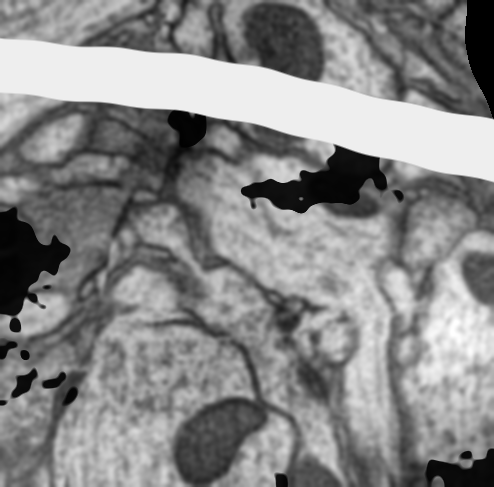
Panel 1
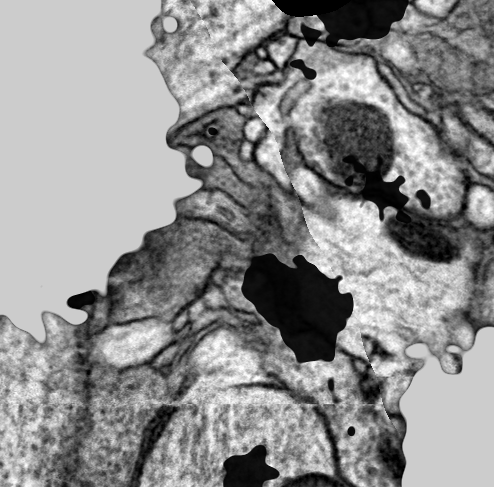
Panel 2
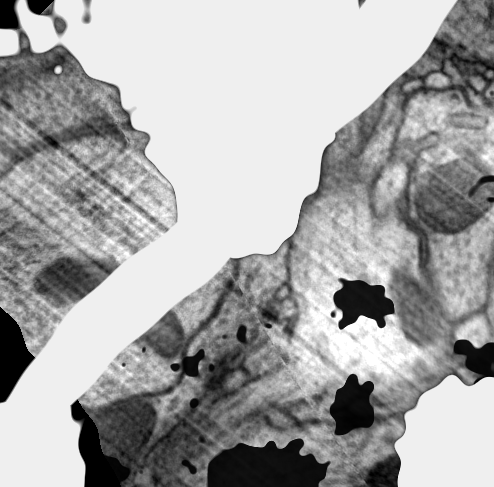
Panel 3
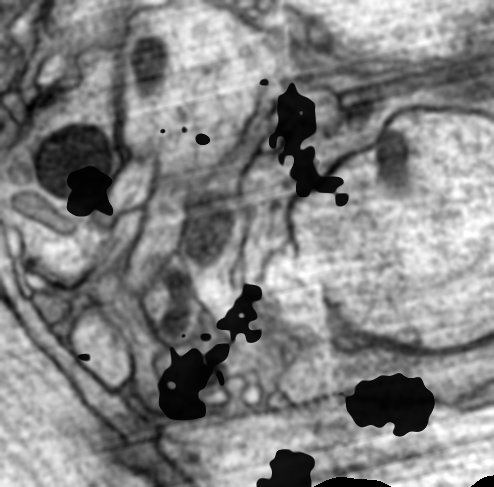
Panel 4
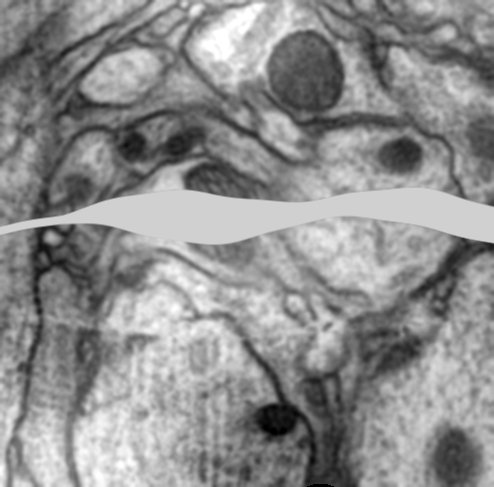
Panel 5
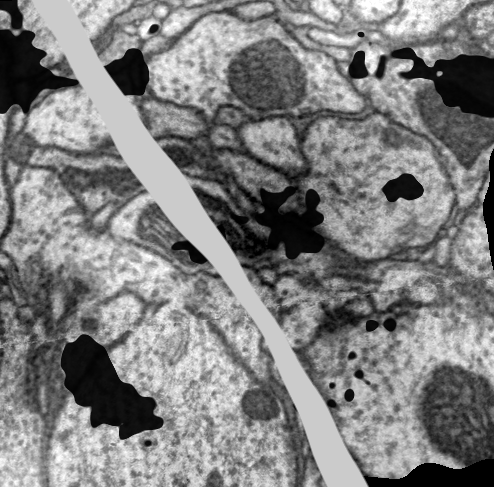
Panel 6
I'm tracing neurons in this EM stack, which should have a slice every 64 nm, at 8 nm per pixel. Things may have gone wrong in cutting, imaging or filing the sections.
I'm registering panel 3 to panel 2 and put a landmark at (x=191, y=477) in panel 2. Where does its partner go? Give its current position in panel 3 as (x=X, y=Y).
(x=74, y=188)

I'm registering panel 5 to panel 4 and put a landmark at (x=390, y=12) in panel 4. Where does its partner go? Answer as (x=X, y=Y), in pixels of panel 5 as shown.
(x=411, y=438)

